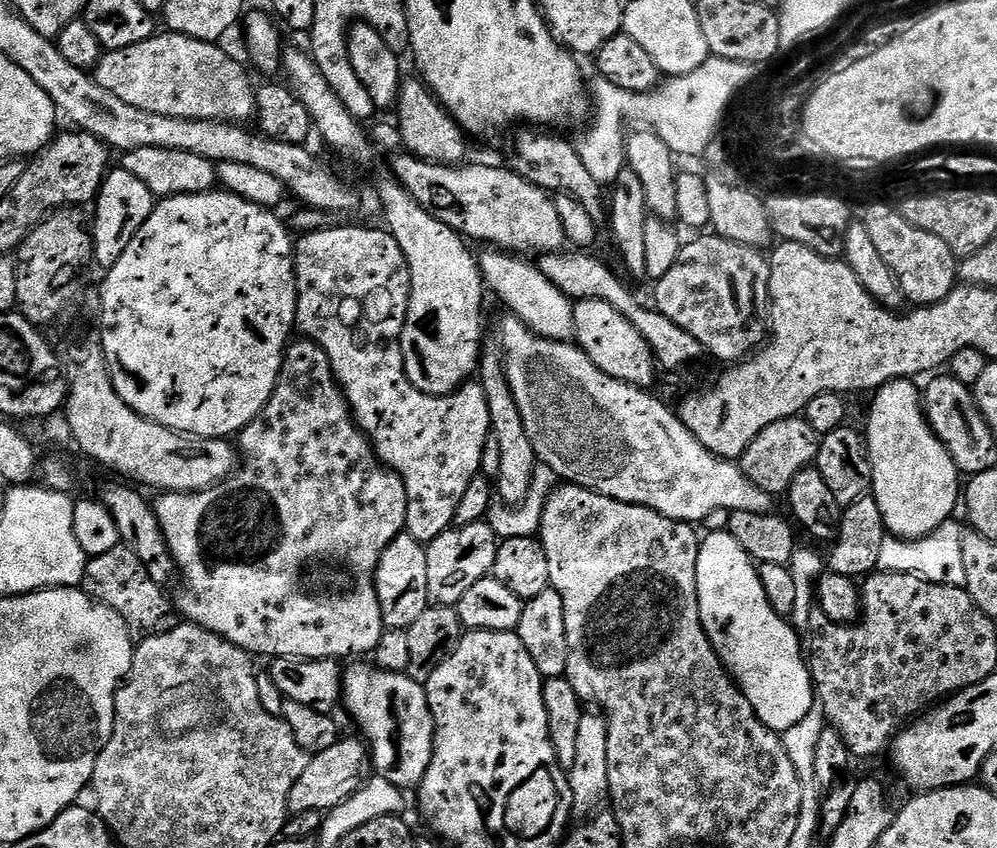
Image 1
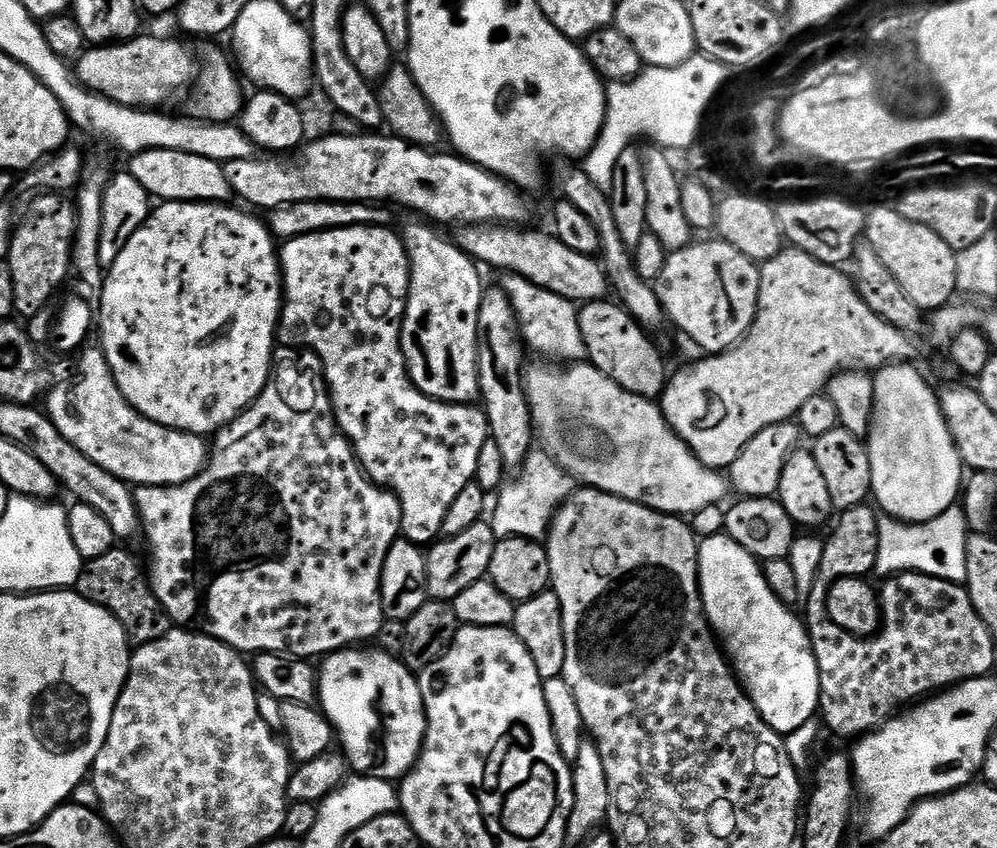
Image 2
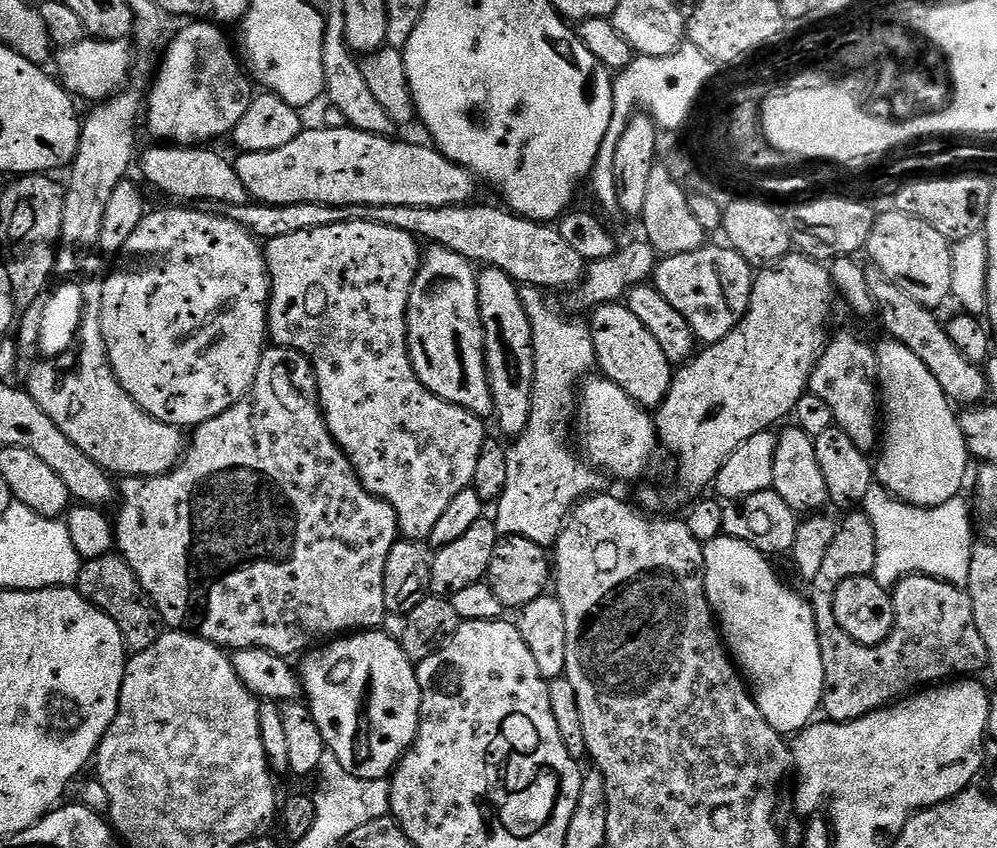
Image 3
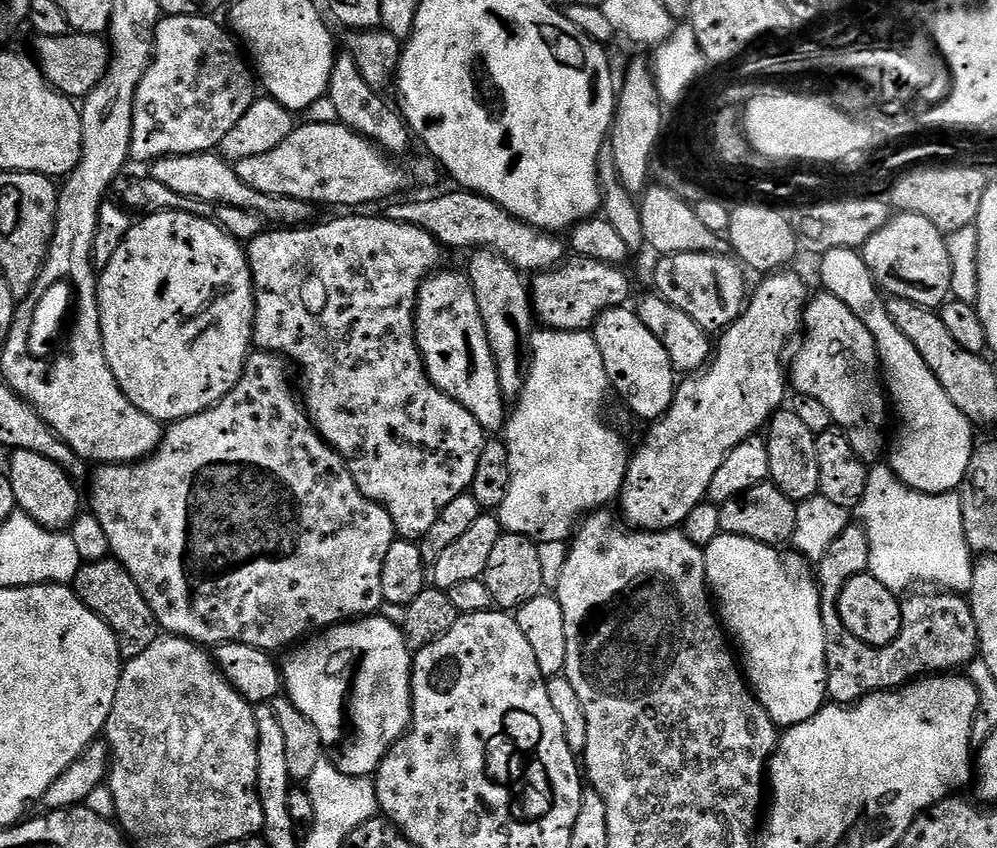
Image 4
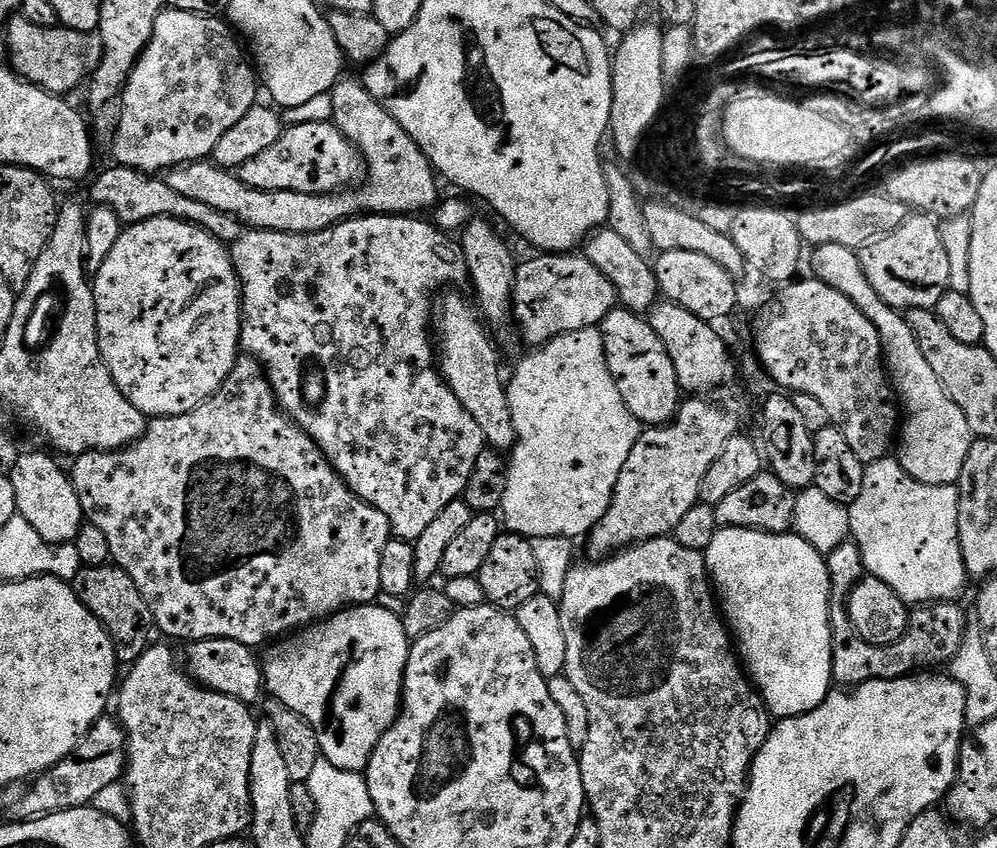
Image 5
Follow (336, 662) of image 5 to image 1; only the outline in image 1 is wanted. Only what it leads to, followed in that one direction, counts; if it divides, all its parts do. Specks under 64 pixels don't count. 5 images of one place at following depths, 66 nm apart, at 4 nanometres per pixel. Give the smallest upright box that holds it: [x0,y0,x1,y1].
[342,662,434,790]

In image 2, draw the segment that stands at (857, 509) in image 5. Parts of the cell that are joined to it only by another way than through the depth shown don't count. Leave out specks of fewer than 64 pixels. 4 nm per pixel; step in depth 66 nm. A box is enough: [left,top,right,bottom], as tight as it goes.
[875,506,970,584]

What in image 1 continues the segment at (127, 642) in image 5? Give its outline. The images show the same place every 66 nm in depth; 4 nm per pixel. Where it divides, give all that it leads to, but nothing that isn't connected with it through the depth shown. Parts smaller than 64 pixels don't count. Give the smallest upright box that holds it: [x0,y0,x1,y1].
[82,546,182,642]

